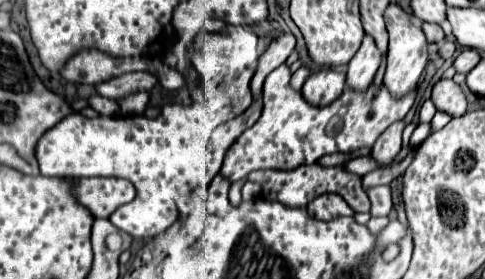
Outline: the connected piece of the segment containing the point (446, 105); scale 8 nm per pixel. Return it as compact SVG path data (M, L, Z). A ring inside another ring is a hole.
M439 80L433 86L431 100L433 100L437 110L441 110L441 112L445 112L445 114L449 114L453 118L463 116L467 112L465 94L461 92L461 88L453 80Z

